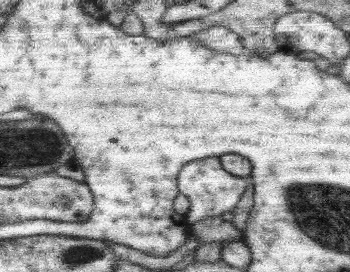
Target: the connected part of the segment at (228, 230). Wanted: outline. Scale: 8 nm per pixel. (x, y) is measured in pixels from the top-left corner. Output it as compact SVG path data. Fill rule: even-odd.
M221 216L206 218L189 226L189 231L201 245L223 240L242 240L243 232L239 232L231 221L224 221Z

